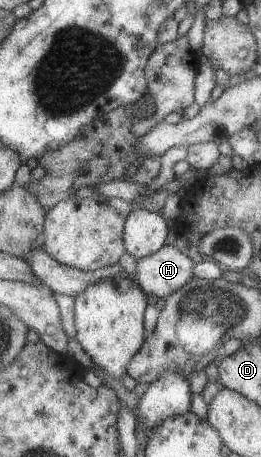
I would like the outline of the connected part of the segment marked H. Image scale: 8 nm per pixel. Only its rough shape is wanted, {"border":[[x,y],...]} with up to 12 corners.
{"border":[[175,247],[135,261],[133,281],[164,299],[195,283],[194,263]]}

